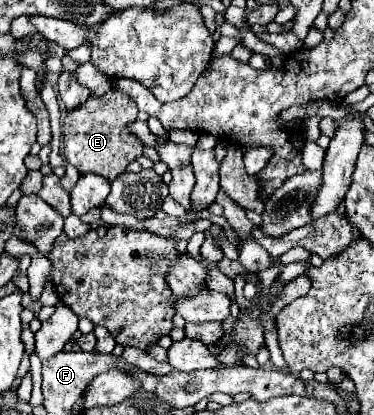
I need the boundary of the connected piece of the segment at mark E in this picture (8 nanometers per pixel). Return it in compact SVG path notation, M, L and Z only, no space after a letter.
M107 90L103 96L91 94L89 100L79 106L79 110L71 110L63 120L63 156L69 164L73 164L81 174L93 172L107 180L115 180L125 168L143 154L143 142L127 130L127 126L137 118L135 100L121 90Z

